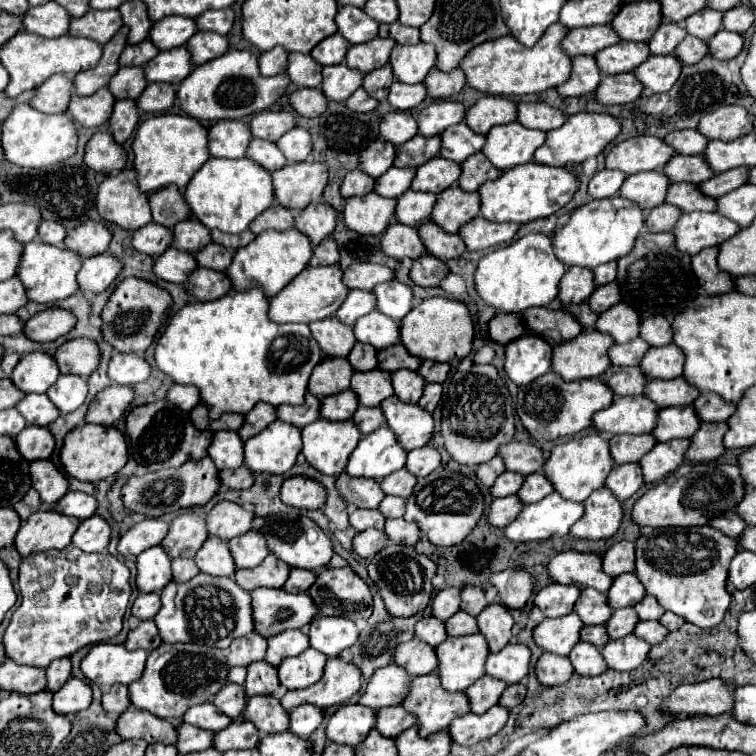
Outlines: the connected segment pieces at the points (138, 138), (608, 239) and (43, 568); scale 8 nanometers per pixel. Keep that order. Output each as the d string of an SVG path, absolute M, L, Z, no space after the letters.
M160 114L146 118L134 134L132 152L132 164L140 192L154 192L168 184L176 184L180 190L184 190L194 172L210 158L206 128L198 120L180 114Z
M620 196L590 200L588 204L576 208L570 220L562 228L554 230L552 250L556 258L566 266L596 268L600 264L626 256L626 252L630 252L642 228L644 228L644 216L634 202L624 200Z
M72 544L64 550L48 550L22 558L20 564L20 594L22 602L14 610L12 620L4 632L4 652L16 664L46 668L50 660L66 658L88 644L98 644L114 638L122 630L122 618L130 598L130 572L108 552L82 552Z

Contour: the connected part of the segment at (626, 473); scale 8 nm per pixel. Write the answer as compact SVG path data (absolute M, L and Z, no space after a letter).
M638 464L614 466L614 470L606 478L606 488L610 488L610 492L620 502L630 498L640 486L642 486L642 470L638 468Z

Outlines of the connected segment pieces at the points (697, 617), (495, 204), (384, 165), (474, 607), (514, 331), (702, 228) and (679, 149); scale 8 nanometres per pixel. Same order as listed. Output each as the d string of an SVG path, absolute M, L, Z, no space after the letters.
M710 526L648 530L636 540L634 574L644 584L646 594L652 594L662 608L698 628L714 628L722 622L730 606L726 572L736 550L736 540L720 536L720 532Z
M526 162L524 166L514 166L504 170L498 180L488 180L478 190L480 194L480 216L490 222L532 222L558 212L570 202L578 190L578 180L568 168L540 166L536 162Z
M384 140L372 142L360 154L362 156L360 156L360 162L358 162L358 170L368 174L370 178L382 176L392 166L392 162L394 162L394 146L386 144Z
M464 586L462 592L460 592L460 596L462 596L460 610L468 612L470 616L478 616L478 612L482 612L482 608L488 606L482 590L476 588L476 586Z
M498 312L490 322L488 322L488 334L490 340L494 340L496 344L510 344L512 340L516 340L518 336L524 334L524 324L520 320L520 316L506 316L502 312Z
M692 212L692 214L680 216L672 234L676 238L676 248L688 256L694 256L702 248L722 244L738 230L740 228L732 224L732 220L726 220L718 212L712 212L712 214Z
M698 130L670 132L670 134L666 134L664 142L670 144L676 150L676 154L684 154L684 156L702 154L702 148L706 148L706 144L708 144L706 136L702 136Z

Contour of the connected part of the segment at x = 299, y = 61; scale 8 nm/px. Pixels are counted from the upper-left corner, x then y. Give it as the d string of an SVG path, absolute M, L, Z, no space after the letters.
M296 52L290 54L286 74L290 82L296 84L298 88L318 88L322 82L320 72L322 66L318 66L318 62L314 62L308 54L296 54Z

